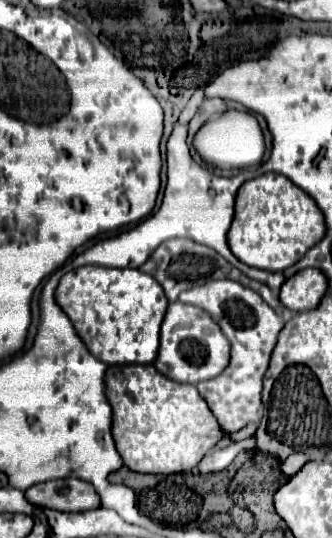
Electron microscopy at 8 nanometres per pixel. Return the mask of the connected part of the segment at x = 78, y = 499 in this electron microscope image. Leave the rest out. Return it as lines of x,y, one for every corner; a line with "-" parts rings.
61,478
47,484
35,484
25,492
25,496
35,506
55,508
61,512
85,512
101,506
95,488
79,478

